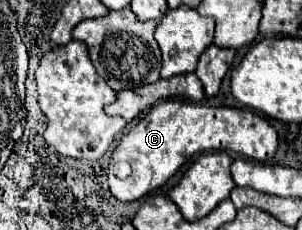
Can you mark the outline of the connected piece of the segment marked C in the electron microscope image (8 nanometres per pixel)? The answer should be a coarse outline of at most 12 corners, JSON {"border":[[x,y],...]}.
{"border":[[156,104],[112,152],[134,202],[194,154],[266,162],[276,130],[248,108]]}

